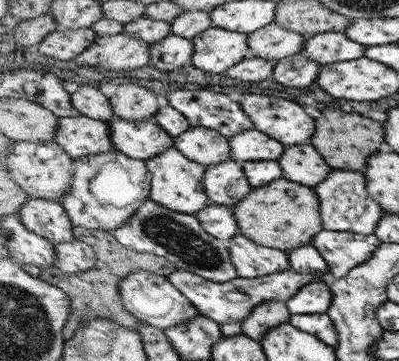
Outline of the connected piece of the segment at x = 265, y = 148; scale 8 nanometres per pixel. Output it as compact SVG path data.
M256 129L243 131L228 139L233 149L233 159L240 163L268 159L276 161L285 153L285 144Z

